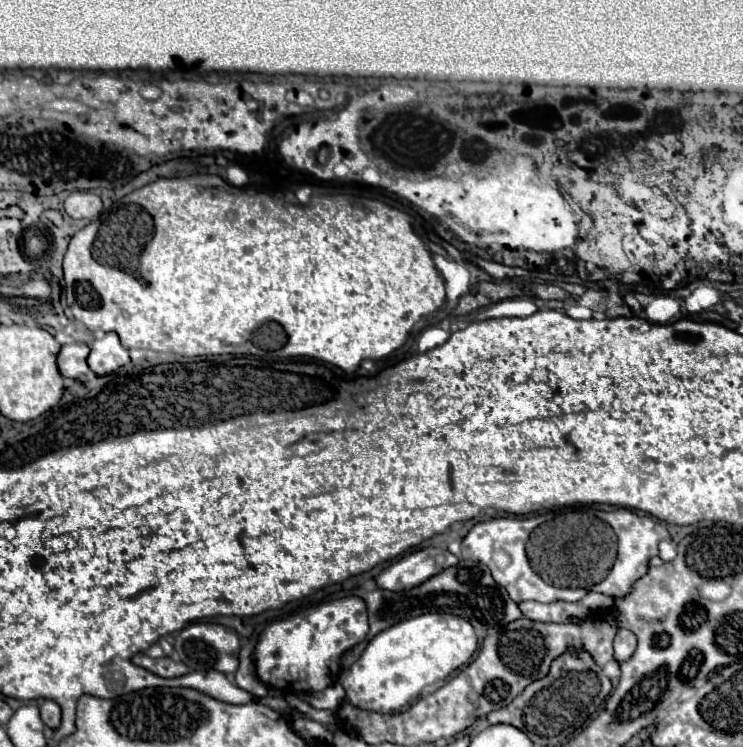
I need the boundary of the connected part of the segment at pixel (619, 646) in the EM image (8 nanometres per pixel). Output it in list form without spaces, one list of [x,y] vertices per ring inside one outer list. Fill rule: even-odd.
[[[628,628],[618,630],[614,638],[614,658],[618,662],[624,662],[634,654],[634,650],[636,650],[636,634]]]

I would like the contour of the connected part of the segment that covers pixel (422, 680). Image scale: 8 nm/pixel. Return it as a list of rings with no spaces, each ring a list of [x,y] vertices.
[[[430,612],[402,620],[372,638],[350,670],[340,674],[346,702],[378,714],[400,712],[412,698],[418,698],[426,686],[444,680],[454,670],[468,664],[476,648],[478,640],[474,628],[460,616]]]

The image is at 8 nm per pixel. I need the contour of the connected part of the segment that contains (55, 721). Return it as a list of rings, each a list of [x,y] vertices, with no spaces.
[[[44,700],[44,704],[40,706],[40,718],[48,728],[56,730],[60,726],[60,706],[52,700]]]

